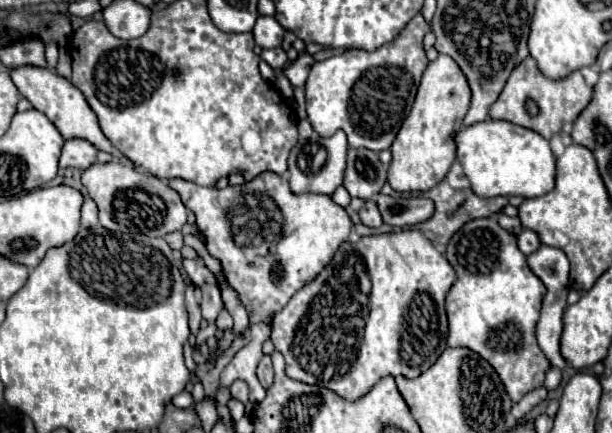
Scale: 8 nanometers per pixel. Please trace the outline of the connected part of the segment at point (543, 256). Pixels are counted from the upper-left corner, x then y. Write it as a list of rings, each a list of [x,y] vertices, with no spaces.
[[[541,245],[539,251],[535,251],[533,255],[527,257],[531,271],[545,283],[547,293],[543,299],[543,309],[541,309],[541,319],[537,323],[537,343],[541,347],[541,351],[545,353],[545,357],[549,359],[549,363],[553,367],[563,369],[565,367],[565,359],[559,351],[559,339],[561,339],[561,331],[563,331],[563,313],[567,307],[567,296],[569,293],[569,259],[561,249],[555,247],[547,247]]]

